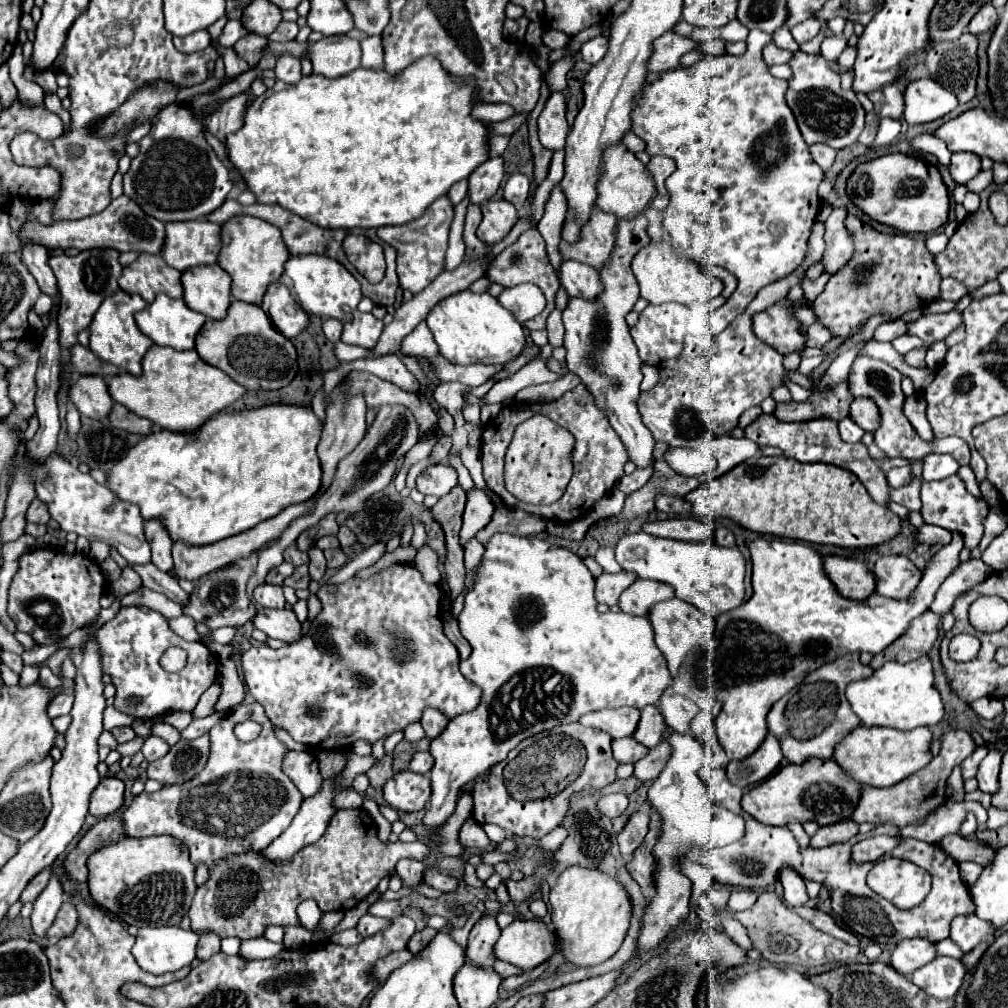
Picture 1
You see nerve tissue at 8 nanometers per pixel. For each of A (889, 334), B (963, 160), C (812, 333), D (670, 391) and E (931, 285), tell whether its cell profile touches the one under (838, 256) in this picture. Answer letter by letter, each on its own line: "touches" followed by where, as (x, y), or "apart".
A: apart
B: apart
C: apart
D: touches (824, 242)
E: touches (852, 243)

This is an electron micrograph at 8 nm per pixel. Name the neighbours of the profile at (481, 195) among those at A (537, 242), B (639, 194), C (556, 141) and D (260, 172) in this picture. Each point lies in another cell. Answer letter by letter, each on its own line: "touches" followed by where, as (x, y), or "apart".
A: apart
B: apart
C: apart
D: touches (478, 166)

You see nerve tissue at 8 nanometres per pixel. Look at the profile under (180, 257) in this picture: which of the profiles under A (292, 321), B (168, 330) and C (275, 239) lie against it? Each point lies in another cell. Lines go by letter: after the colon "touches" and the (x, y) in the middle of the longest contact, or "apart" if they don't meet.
A: apart
B: apart
C: touches (220, 243)

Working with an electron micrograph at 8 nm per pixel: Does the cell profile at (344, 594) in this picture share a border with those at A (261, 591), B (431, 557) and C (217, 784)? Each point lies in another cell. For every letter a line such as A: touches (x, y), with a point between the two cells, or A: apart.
A: apart
B: touches (421, 575)
C: touches (265, 713)

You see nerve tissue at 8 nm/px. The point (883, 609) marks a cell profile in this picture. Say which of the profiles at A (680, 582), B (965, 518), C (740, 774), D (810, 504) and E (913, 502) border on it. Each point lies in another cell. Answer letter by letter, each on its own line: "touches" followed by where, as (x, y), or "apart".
A: touches (729, 609)
B: touches (961, 537)
C: touches (750, 754)
D: touches (784, 538)
E: apart

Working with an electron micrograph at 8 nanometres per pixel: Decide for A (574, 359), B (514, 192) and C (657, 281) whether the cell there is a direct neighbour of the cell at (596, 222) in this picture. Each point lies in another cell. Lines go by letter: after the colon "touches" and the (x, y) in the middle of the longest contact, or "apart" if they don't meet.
A: touches (613, 247)
B: apart
C: apart

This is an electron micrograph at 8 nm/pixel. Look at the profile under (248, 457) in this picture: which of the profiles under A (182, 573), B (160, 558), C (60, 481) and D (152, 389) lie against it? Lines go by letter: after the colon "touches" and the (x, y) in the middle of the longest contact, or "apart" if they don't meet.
A: touches (248, 528)
B: touches (163, 526)
C: touches (126, 501)
D: touches (189, 431)

